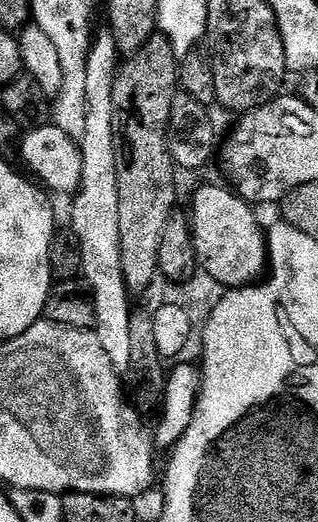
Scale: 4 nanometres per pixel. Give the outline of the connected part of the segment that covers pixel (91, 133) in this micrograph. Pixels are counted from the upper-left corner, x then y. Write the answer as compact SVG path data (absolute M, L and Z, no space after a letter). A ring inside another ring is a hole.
M104 31L97 38L93 38L87 52L85 67L85 91L88 115L85 117L84 130L86 134L82 139L82 169L78 190L75 192L76 200L72 203L72 231L80 242L80 263L84 266L83 282L86 284L91 296L92 304L96 310L96 326L94 328L102 349L106 351L108 364L118 373L130 371L130 344L129 326L131 310L128 305L130 292L124 278L124 270L120 261L120 238L118 237L118 177L116 176L116 158L114 157L114 141L112 140L112 99L113 81L120 61L120 54L116 42L110 31Z

